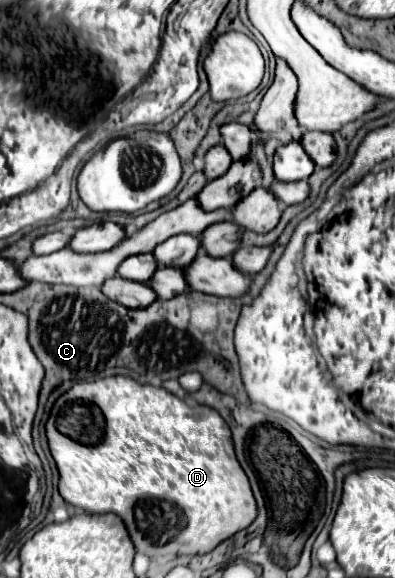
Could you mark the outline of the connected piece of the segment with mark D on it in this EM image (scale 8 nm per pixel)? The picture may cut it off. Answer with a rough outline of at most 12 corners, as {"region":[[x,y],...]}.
{"region":[[128,376],[74,384],[60,496],[146,556],[256,518],[228,424]]}

